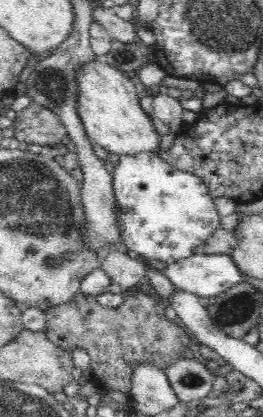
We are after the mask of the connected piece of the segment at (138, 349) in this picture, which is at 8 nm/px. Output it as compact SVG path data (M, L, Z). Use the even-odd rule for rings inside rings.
M132 291L122 305L116 308L102 306L96 296L78 292L67 302L45 310L47 338L62 349L86 349L91 357L92 382L99 388L121 391L128 395L131 389L133 370L149 363L166 369L182 358L182 351L192 346L186 331L174 320L168 320L164 309L166 303L159 297L152 297Z

